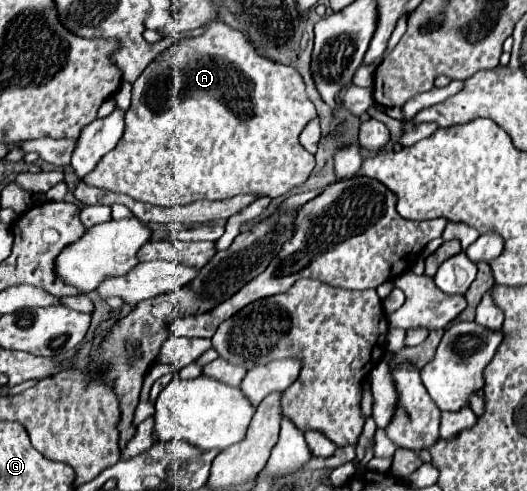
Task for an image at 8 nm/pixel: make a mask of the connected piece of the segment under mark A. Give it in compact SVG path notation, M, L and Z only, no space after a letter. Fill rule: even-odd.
M211 21L211 23L207 23L207 31L201 37L183 39L179 45L163 51L163 55L159 59L155 59L139 75L139 79L133 83L131 107L125 113L125 133L123 133L121 141L117 143L117 147L113 151L109 151L99 161L99 165L83 181L87 185L99 187L99 189L107 189L107 191L113 191L113 193L125 193L125 195L129 195L129 197L133 197L137 201L145 201L145 203L151 203L151 205L157 205L157 207L179 207L179 205L189 205L189 203L199 201L199 199L223 201L223 199L231 199L231 197L241 195L241 193L257 193L257 195L267 195L267 197L281 197L289 189L299 187L301 183L305 183L309 173L315 167L315 157L311 153L307 153L301 147L301 143L299 143L299 133L315 117L317 117L315 105L309 101L309 97L305 93L303 77L297 73L297 69L273 63L273 61L257 55L243 33L231 29L223 21Z

